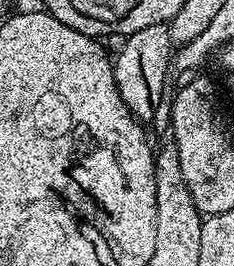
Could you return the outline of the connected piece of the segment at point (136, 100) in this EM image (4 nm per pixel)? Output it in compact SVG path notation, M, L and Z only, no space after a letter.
M158 23L145 29L137 29L137 33L126 36L122 40L123 48L119 56L114 56L115 80L117 89L130 109L131 114L140 121L148 121L155 115L155 106L162 101L163 86L167 83L168 69L173 63L173 42L168 24Z

